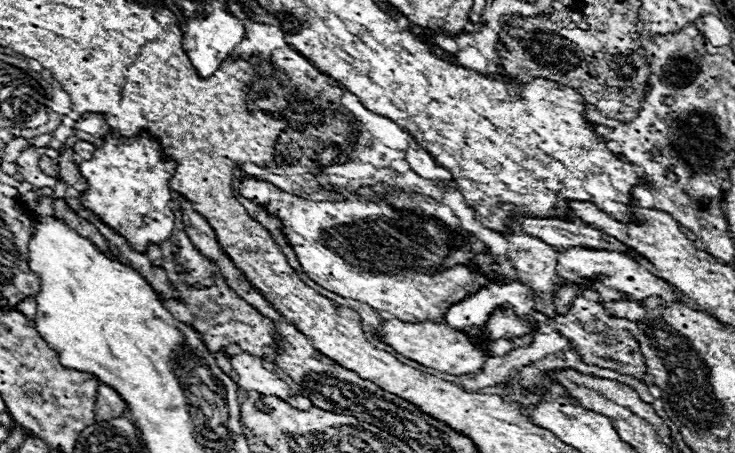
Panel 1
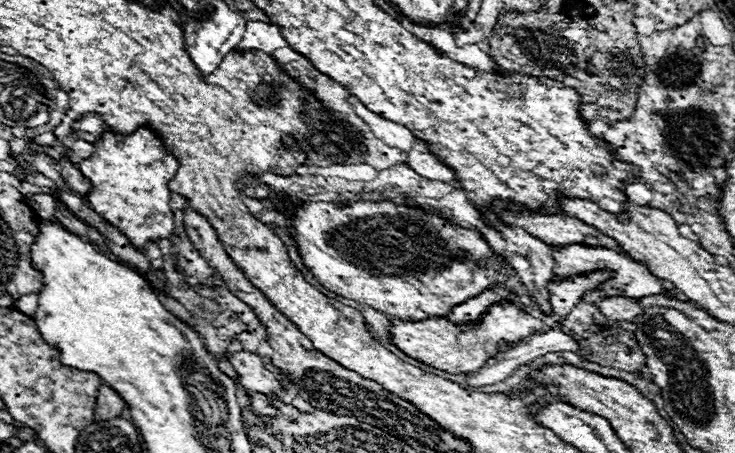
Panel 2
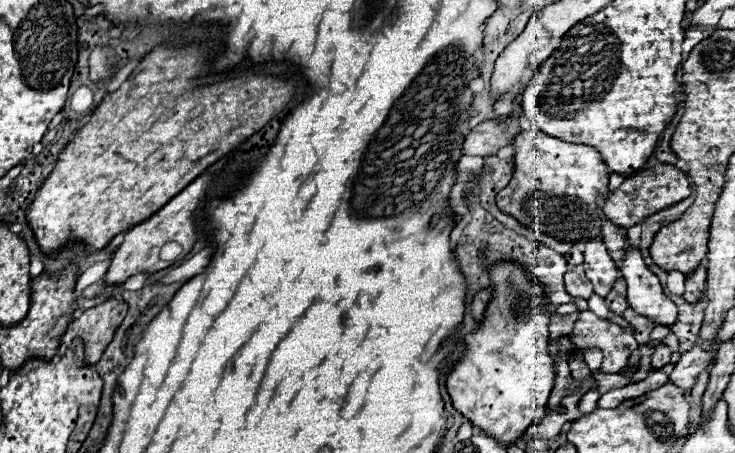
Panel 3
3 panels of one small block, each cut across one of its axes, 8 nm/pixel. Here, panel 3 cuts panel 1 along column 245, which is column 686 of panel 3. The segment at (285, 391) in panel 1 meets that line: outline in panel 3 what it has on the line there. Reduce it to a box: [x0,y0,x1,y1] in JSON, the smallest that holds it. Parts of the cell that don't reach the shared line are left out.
[670,346,714,390]

